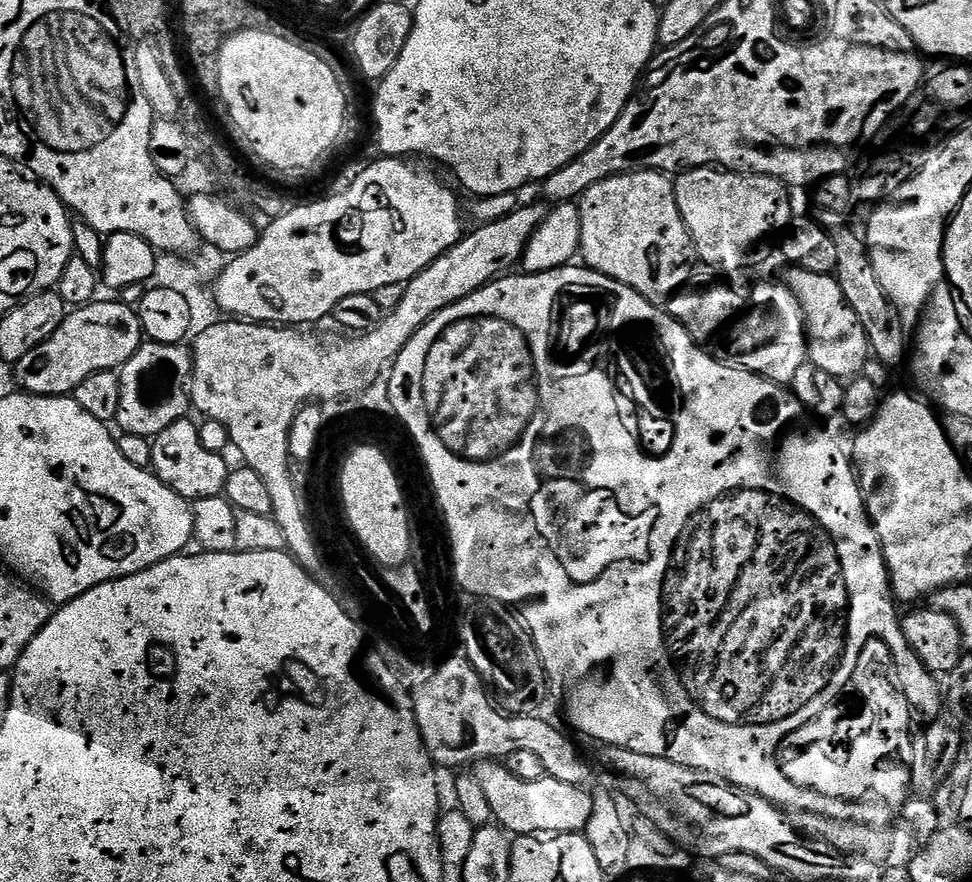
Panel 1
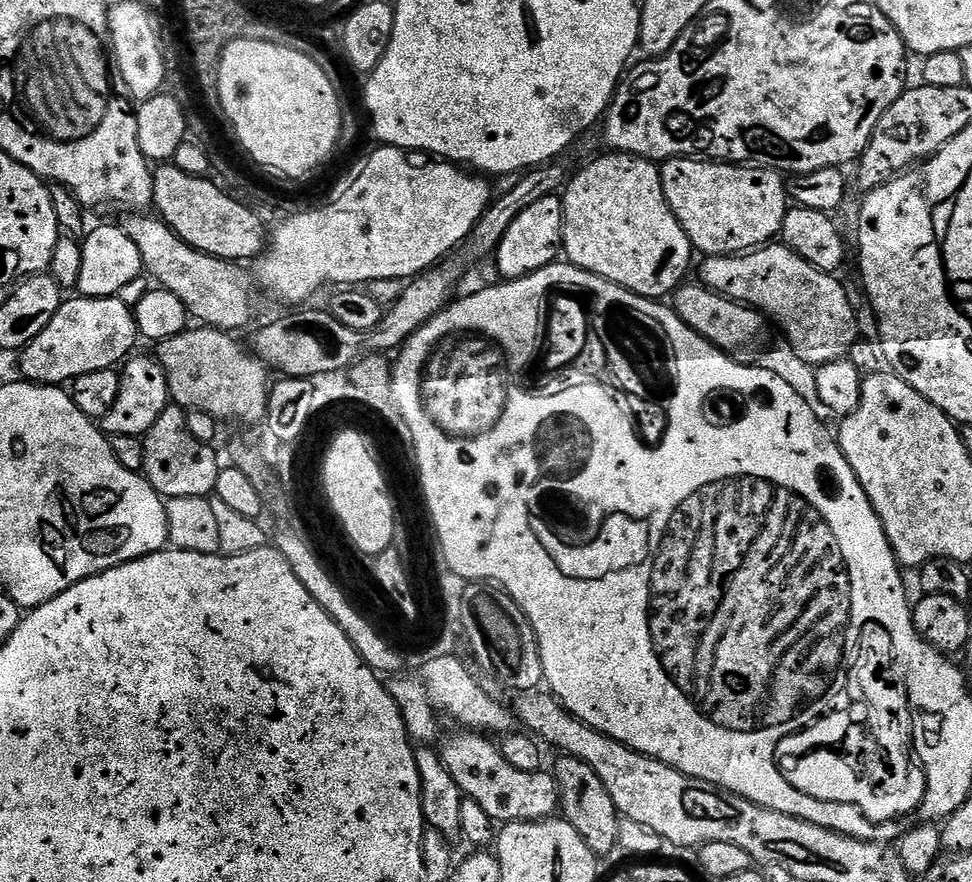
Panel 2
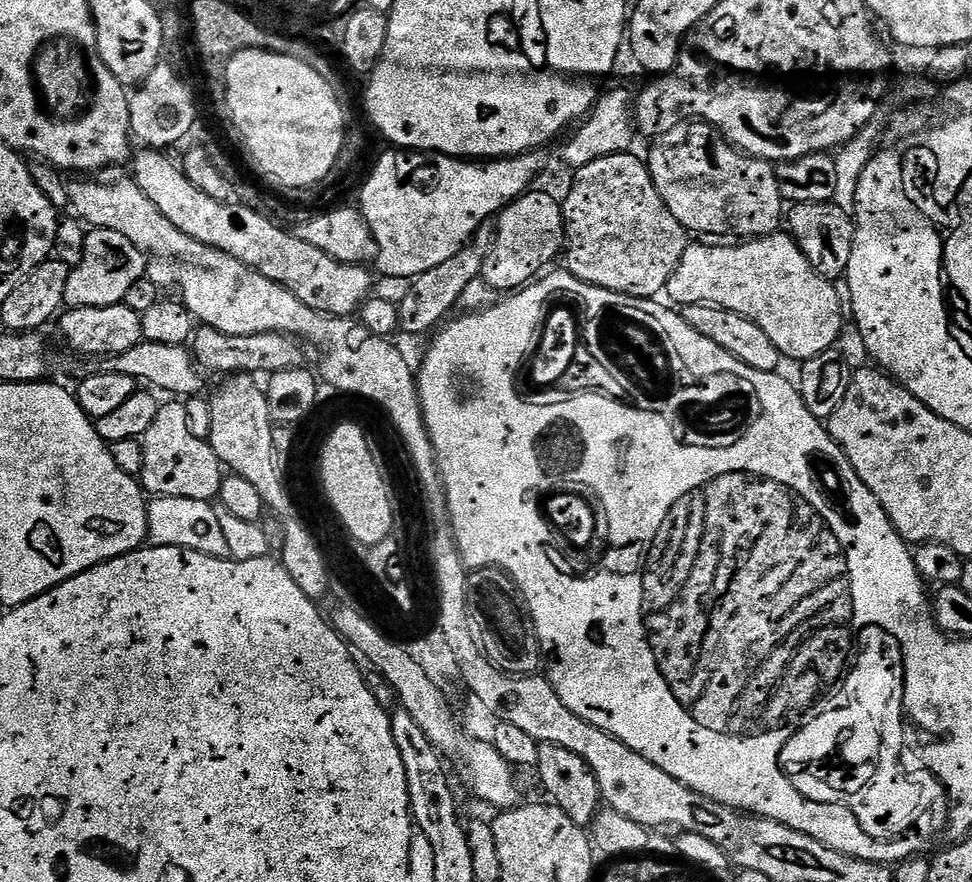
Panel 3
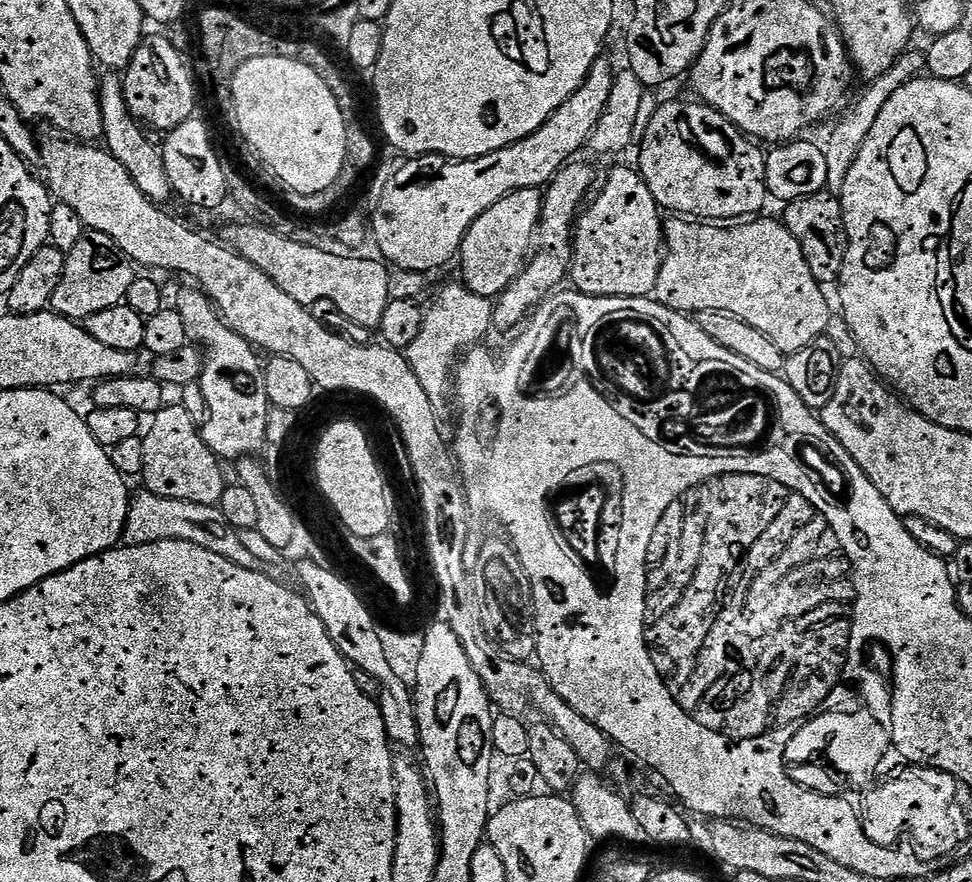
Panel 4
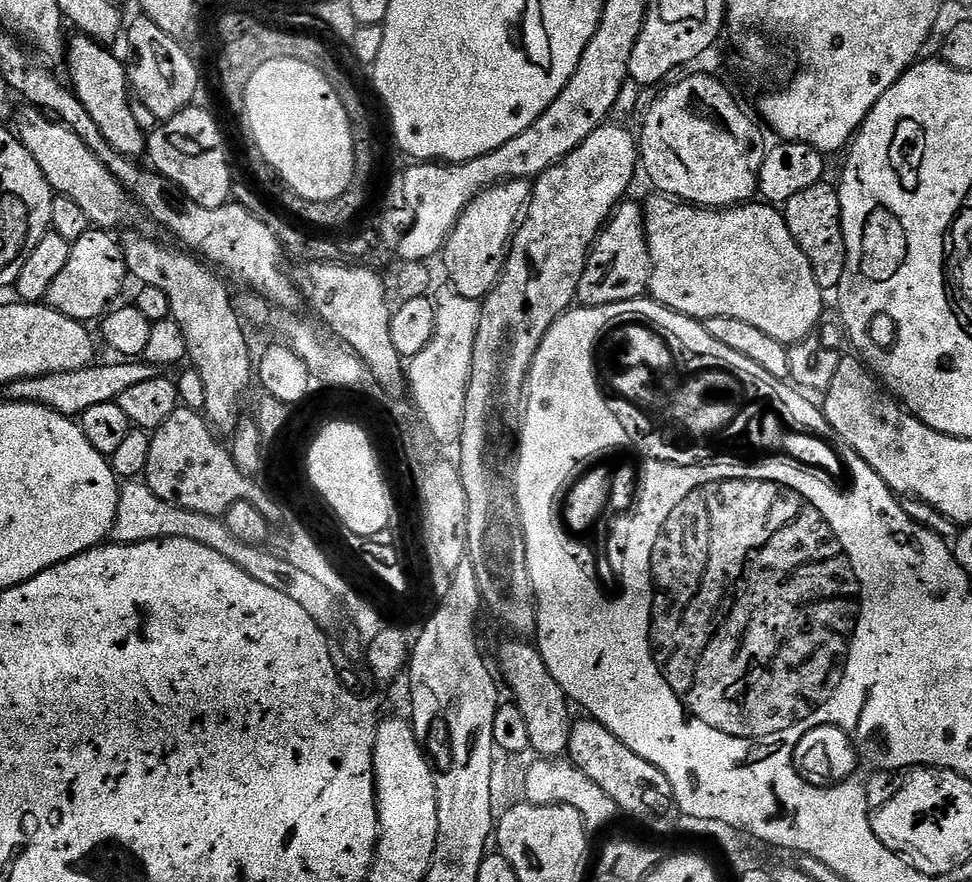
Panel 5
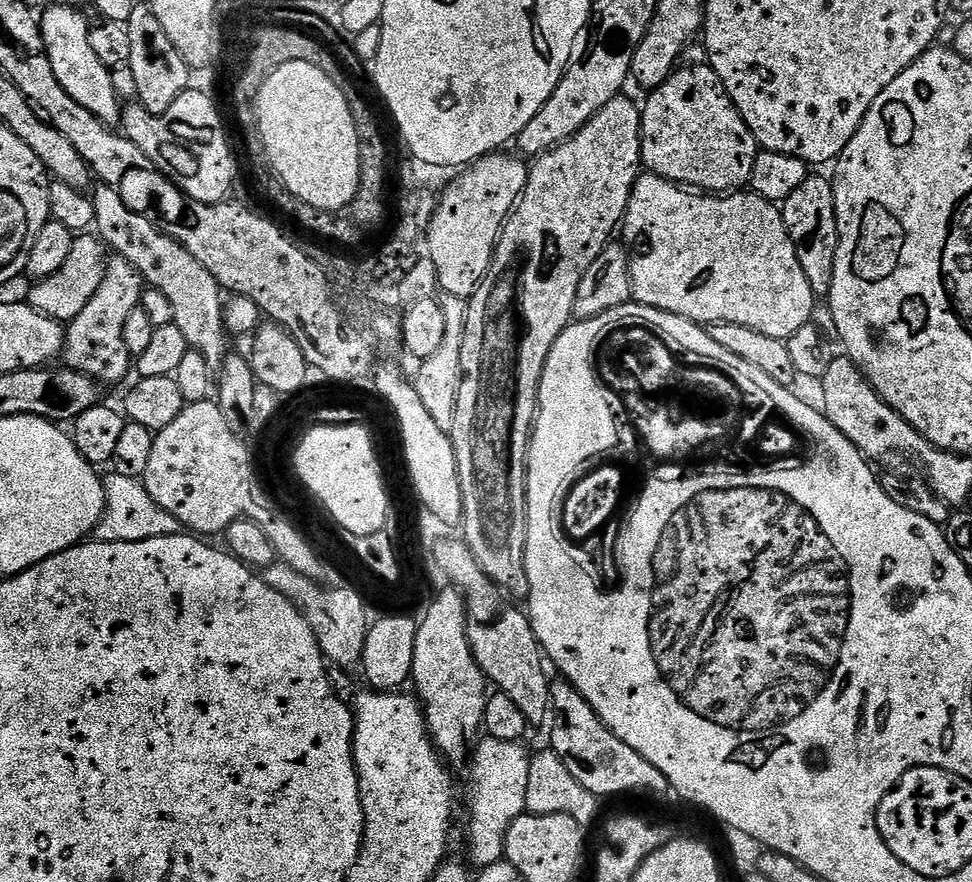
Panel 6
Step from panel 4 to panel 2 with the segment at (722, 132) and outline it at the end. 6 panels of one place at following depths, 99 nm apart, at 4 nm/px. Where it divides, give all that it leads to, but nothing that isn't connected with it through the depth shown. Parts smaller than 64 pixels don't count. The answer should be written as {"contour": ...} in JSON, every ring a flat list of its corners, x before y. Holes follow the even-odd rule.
{"contour":[[677,158,663,161,660,177,666,202,670,202,670,210,686,230,692,247,697,253,704,252,705,257,747,254,775,241,780,236,784,215,790,207,786,180,781,173,759,166,741,166,731,162,711,164,708,160,692,159]]}

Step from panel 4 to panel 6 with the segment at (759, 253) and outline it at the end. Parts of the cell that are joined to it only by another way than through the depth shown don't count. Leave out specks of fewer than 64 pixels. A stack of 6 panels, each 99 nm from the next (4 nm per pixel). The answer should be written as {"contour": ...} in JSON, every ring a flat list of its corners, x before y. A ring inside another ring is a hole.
{"contour":[[645,171,637,176,636,185,632,188,630,202,624,211,623,232,622,243,628,250,628,265,632,279,632,300,637,304,645,304,647,308,657,308,659,312,678,314,701,326,718,322,730,322,734,326,750,326,750,330,758,330,758,334,770,334,770,338,778,338,785,342,813,319,812,311,818,304,818,298,810,290,810,282,806,282,806,274,802,274,802,262,798,262,794,242,786,230,784,213,773,201,757,196,751,190,737,190,731,194,701,194,699,191,673,184,672,181,661,176,655,176,653,172]]}

